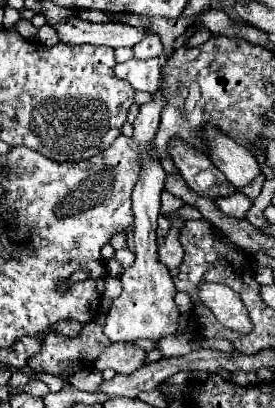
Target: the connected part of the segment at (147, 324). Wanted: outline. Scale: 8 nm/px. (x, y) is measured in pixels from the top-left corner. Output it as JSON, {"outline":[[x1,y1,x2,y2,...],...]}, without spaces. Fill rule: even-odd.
{"outline":[[147,154,143,158,141,166,143,166,143,174,139,176,135,190,133,190,135,264,123,272,123,276,121,276,123,292,119,298,111,300,111,306,109,306,109,314,105,320,105,334,109,336,111,342,129,342,135,338,157,340,157,338,163,338,169,334,177,334,177,330,179,330,181,314,173,302,175,286,169,276,169,270,157,260,157,240,155,240,165,172,151,154]]}

